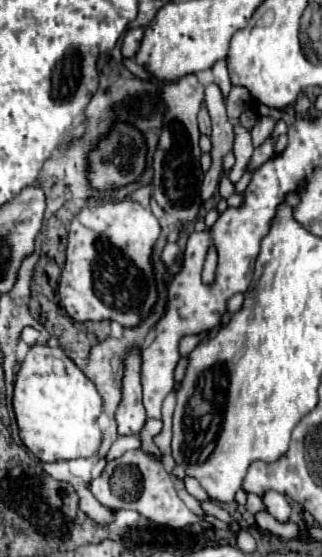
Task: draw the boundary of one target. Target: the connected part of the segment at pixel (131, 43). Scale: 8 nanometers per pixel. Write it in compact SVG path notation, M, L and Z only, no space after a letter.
M132 28L132 30L126 32L126 36L122 40L122 54L124 54L124 58L134 58L134 54L140 48L142 36L144 36L144 28Z

